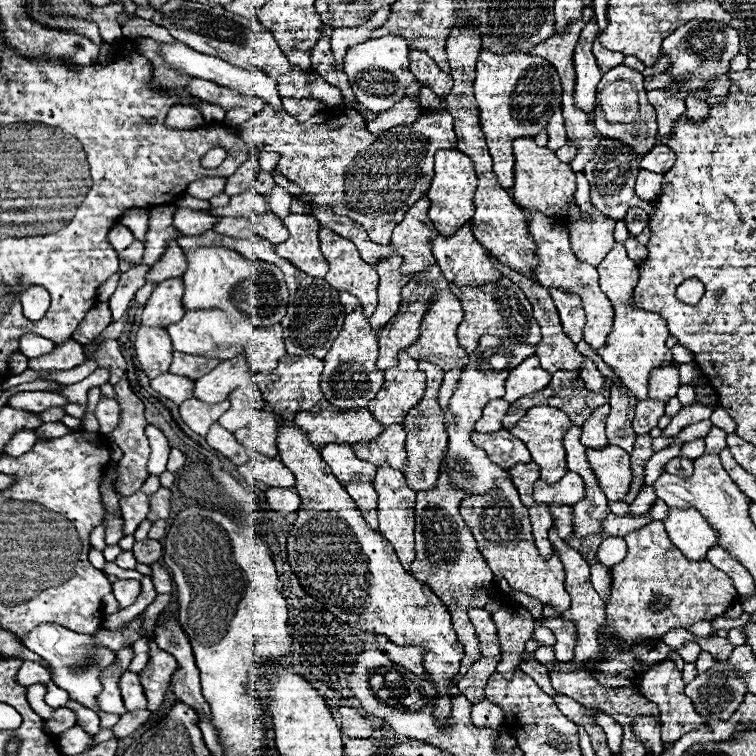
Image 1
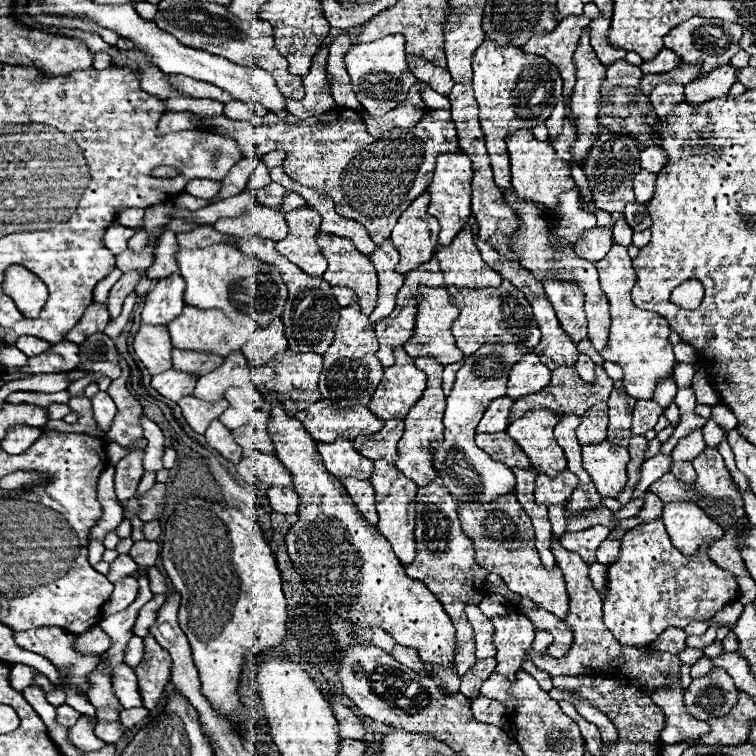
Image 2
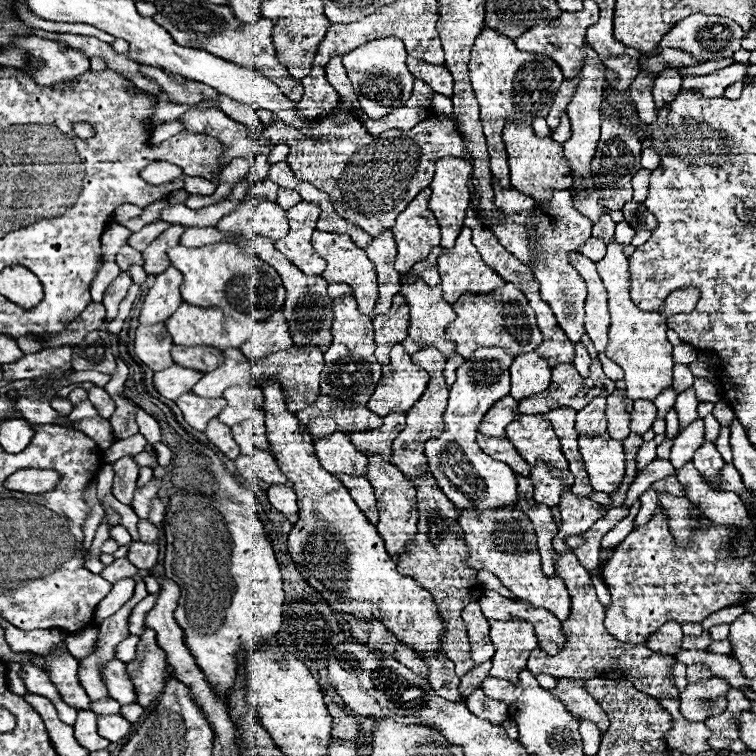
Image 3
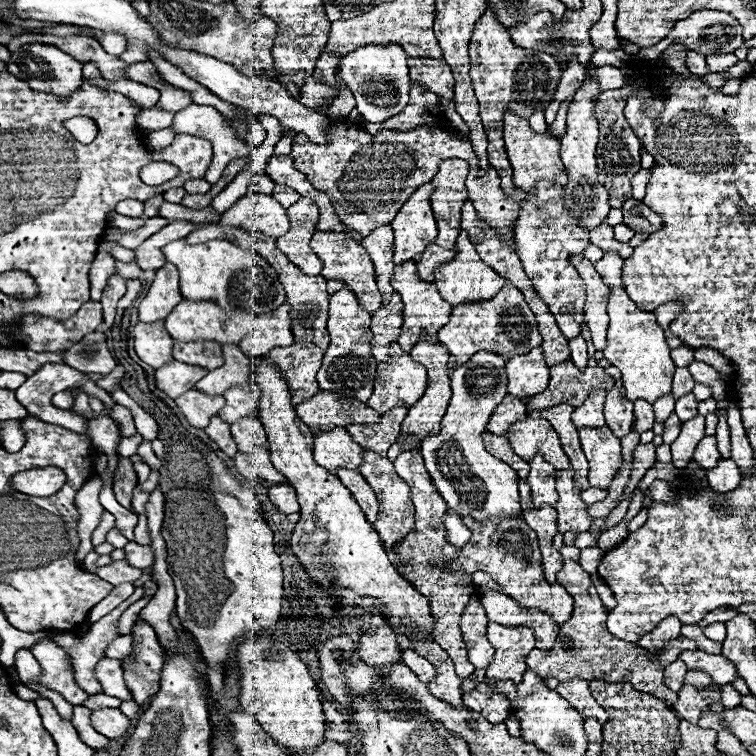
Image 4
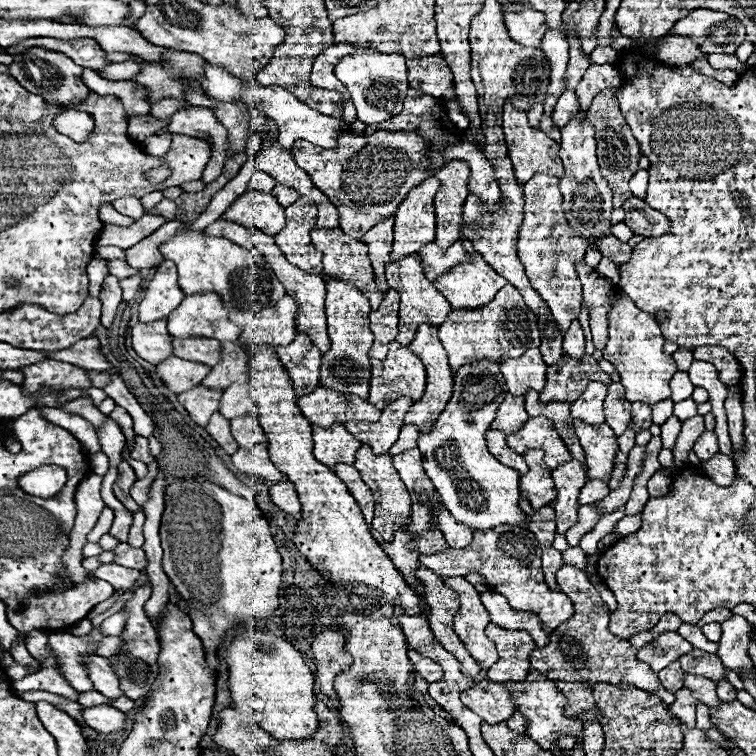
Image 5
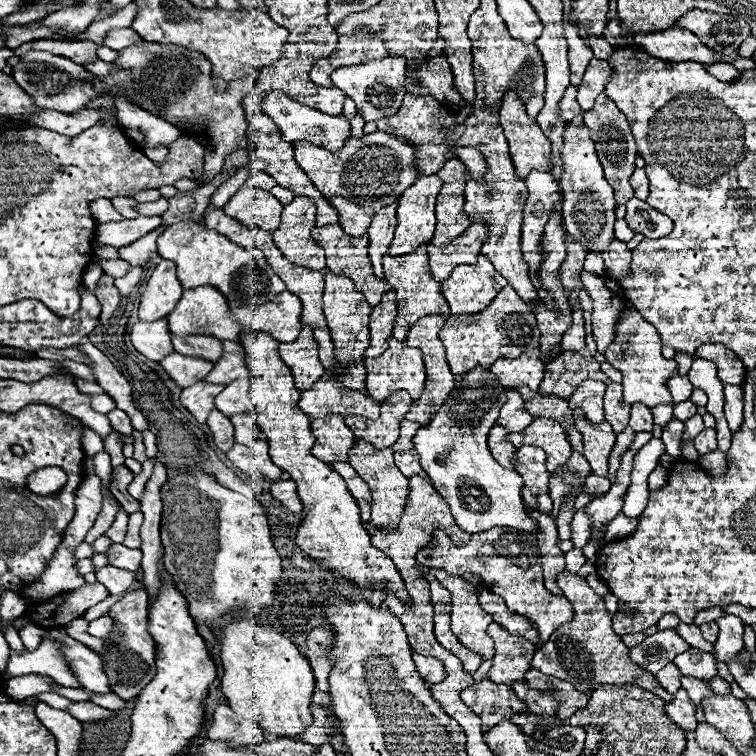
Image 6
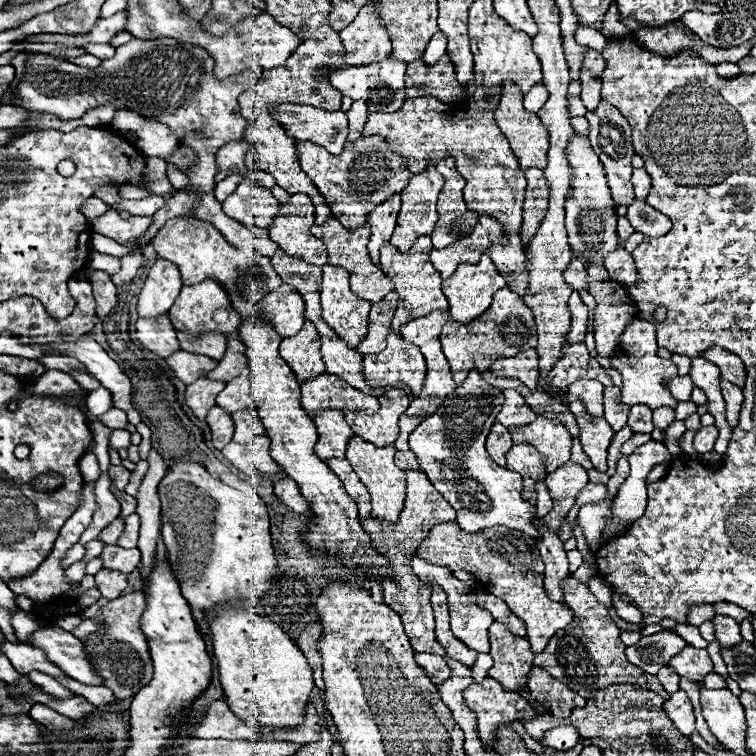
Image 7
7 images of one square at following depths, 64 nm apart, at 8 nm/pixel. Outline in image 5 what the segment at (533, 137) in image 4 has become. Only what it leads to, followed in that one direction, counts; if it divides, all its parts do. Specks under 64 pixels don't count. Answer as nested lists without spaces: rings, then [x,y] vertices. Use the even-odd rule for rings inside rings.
[[[510,102],[504,104],[504,136],[506,136],[506,144],[508,144],[508,156],[512,160],[514,174],[520,184],[526,184],[534,174],[550,174],[550,176],[558,176],[558,178],[564,174],[564,166],[558,158],[560,146],[552,138],[548,138],[542,130],[530,128],[526,112],[516,110]]]

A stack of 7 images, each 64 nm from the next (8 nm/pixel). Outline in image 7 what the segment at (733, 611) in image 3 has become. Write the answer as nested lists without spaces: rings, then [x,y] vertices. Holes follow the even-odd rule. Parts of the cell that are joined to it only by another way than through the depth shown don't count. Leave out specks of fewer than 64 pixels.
[[[694,606],[694,610],[690,610],[690,624],[700,626],[702,622],[708,622],[716,616],[712,606]]]

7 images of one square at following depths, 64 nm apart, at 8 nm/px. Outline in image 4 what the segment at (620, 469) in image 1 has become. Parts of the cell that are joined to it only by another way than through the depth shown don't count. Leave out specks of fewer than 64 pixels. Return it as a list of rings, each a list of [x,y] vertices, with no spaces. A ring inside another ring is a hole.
[[[606,426],[600,430],[578,430],[582,450],[588,458],[590,472],[588,480],[592,486],[600,490],[608,490],[614,476],[622,468],[622,452],[620,438],[616,438]]]

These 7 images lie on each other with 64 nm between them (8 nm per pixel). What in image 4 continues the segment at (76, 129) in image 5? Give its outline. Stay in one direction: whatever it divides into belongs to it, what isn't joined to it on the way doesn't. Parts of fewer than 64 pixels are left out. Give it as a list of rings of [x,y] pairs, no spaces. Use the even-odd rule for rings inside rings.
[[[72,118],[72,120],[64,122],[64,124],[70,130],[70,134],[82,144],[88,144],[88,142],[92,142],[96,138],[96,126],[94,126],[94,122],[90,118]]]

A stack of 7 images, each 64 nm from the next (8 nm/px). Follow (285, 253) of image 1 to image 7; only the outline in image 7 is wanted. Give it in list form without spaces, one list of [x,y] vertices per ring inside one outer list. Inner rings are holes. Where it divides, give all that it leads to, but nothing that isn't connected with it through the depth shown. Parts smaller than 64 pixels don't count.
[[[292,194],[286,204],[280,206],[274,218],[270,238],[294,258],[300,258],[312,266],[326,264],[326,246],[310,234],[314,226],[314,204],[306,194]]]

